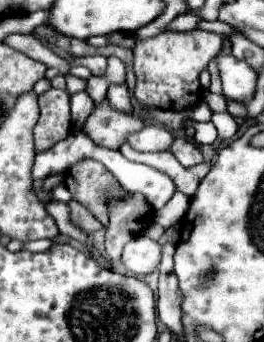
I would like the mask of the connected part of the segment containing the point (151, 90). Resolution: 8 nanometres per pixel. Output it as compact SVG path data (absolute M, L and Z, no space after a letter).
M203 30L161 32L149 40L139 40L133 48L133 68L137 76L135 100L141 106L163 110L189 110L201 100L199 74L207 70L209 60L221 50L221 36Z

